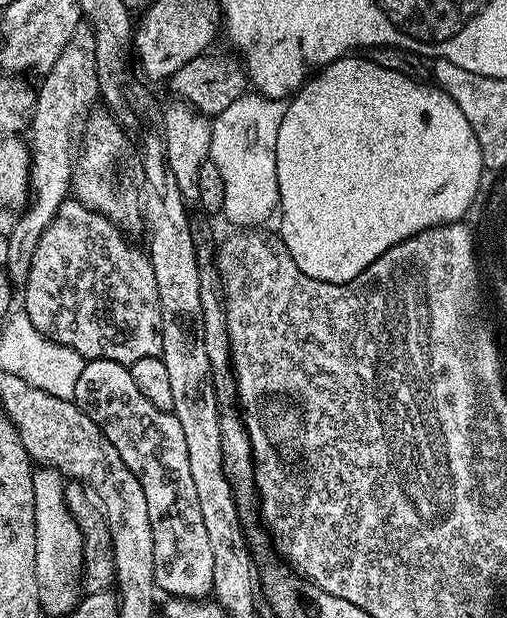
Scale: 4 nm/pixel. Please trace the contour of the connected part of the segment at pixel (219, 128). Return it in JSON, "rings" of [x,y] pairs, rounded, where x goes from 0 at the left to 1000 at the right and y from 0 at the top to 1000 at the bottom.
{"rings":[[[483,150],[462,163],[462,170],[446,170],[434,186],[416,194],[418,220],[410,249],[414,262],[430,267],[430,280],[438,280],[444,299],[440,353],[465,361],[467,369],[497,371],[521,364],[529,353],[546,346],[552,332],[548,306],[548,273],[544,272],[544,236],[548,235],[548,202],[556,202],[556,189],[564,167],[560,160],[523,160],[511,150]]]}

